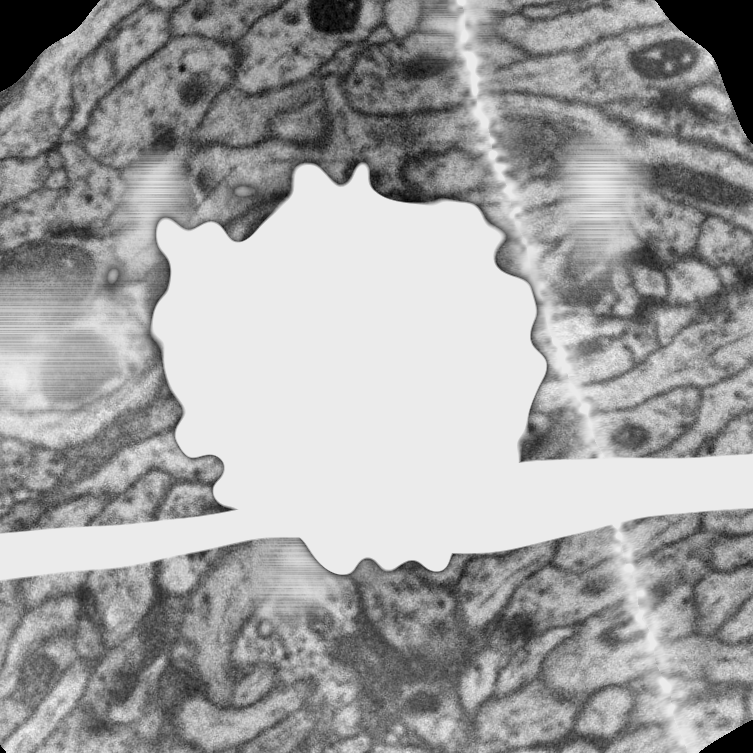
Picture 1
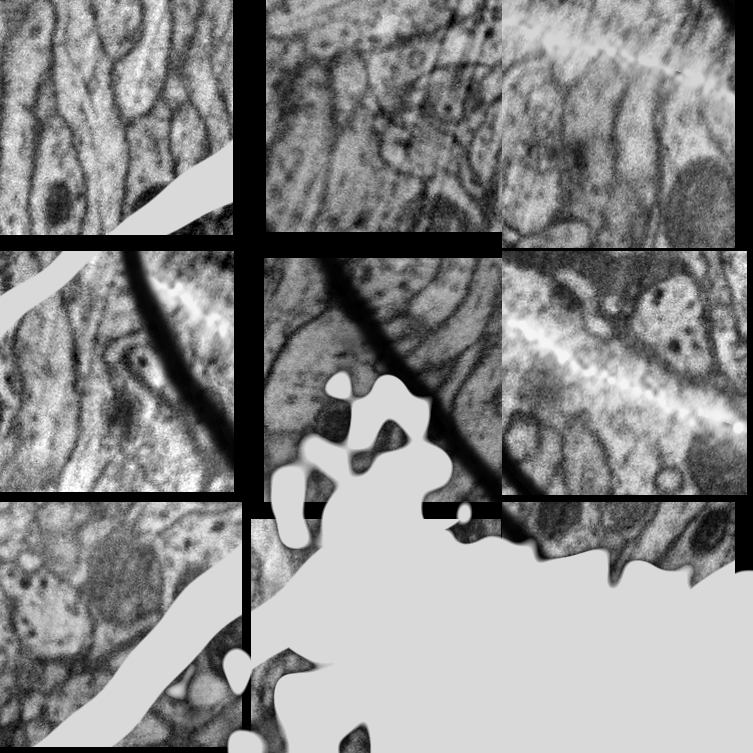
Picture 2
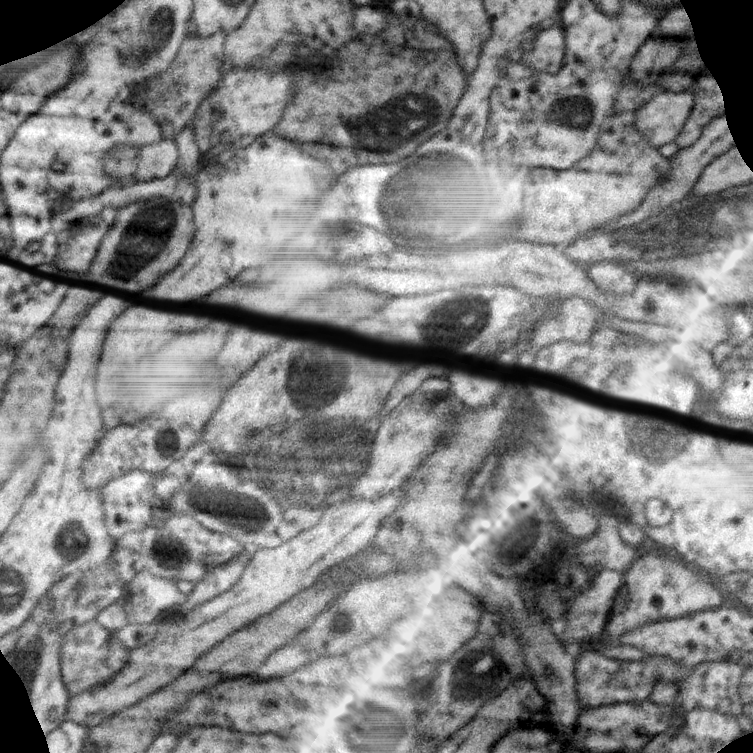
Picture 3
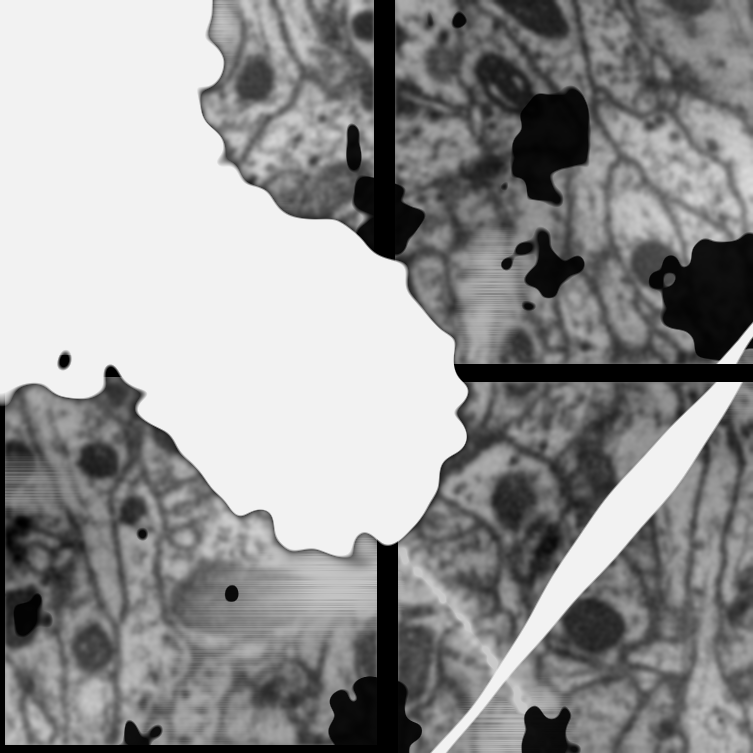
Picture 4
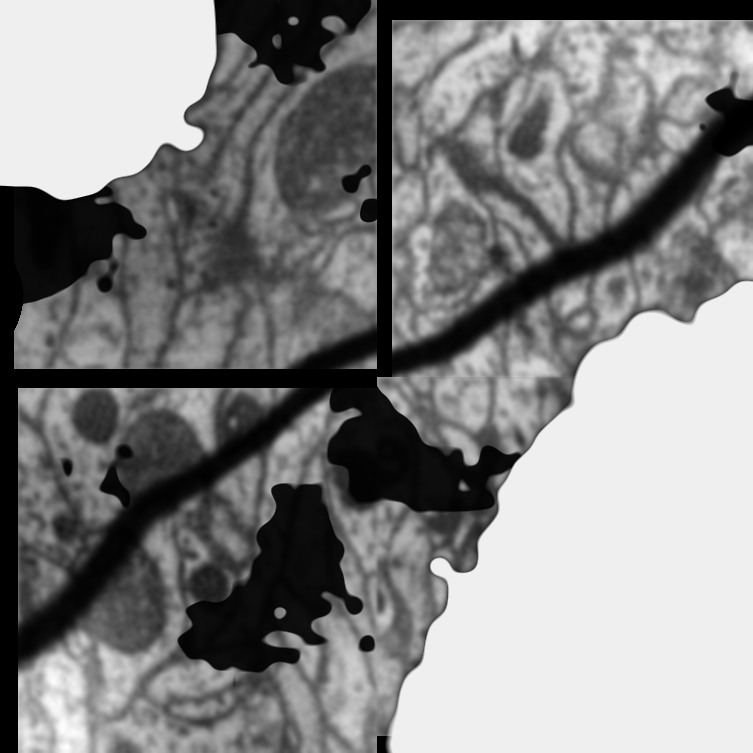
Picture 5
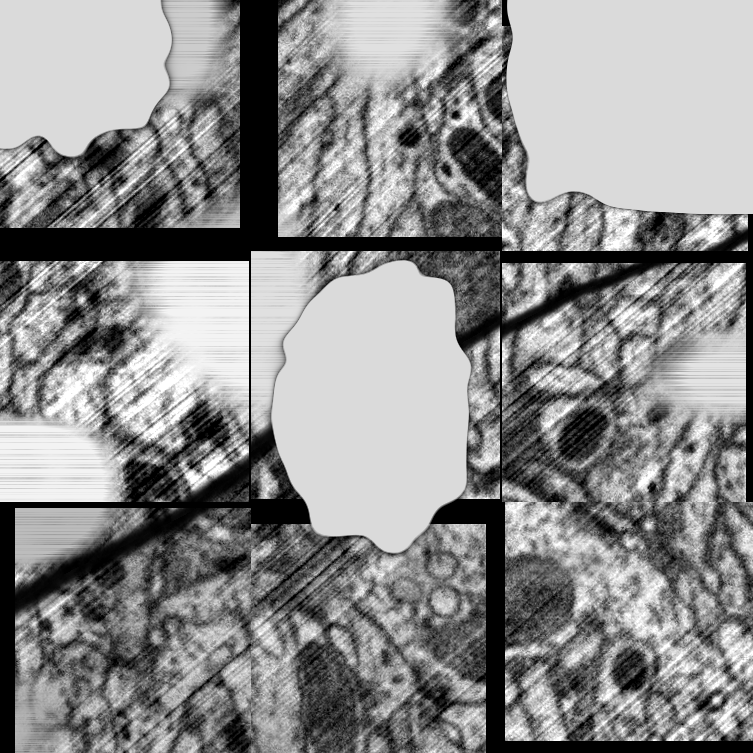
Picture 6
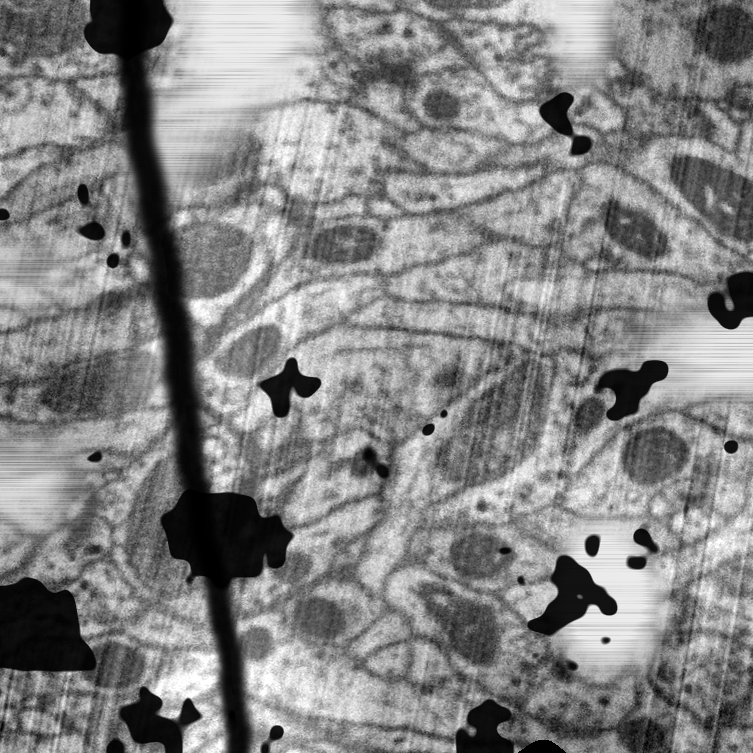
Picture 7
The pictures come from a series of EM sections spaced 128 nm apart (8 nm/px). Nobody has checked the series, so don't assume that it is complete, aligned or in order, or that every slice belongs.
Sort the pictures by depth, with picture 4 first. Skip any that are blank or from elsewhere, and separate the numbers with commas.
4, 7, 6, 3, 2, 1, 5

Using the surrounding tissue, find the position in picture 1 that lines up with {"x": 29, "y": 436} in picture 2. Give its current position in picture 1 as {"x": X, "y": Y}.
{"x": 61, "y": 443}

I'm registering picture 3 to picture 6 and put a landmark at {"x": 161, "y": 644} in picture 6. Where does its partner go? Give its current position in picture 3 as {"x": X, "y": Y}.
{"x": 562, "y": 67}

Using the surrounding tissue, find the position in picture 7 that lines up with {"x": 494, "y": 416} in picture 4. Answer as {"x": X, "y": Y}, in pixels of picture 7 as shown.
{"x": 299, "y": 276}

